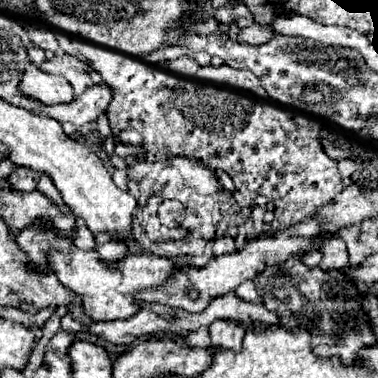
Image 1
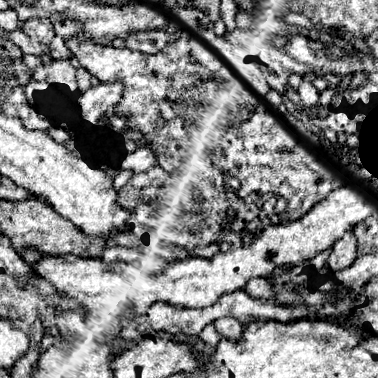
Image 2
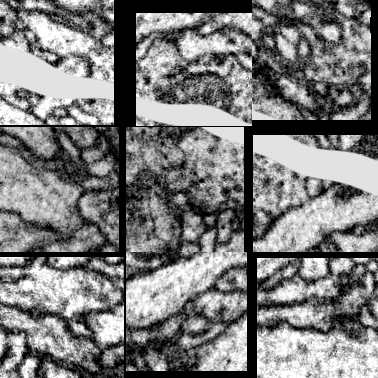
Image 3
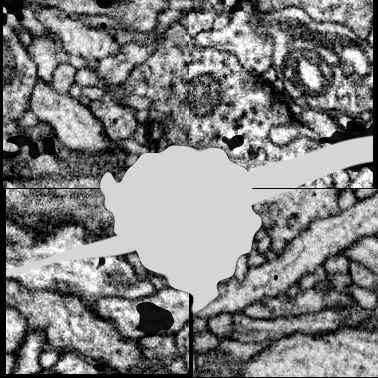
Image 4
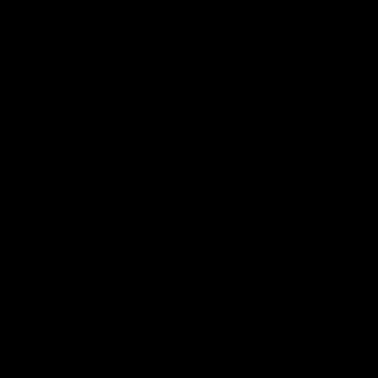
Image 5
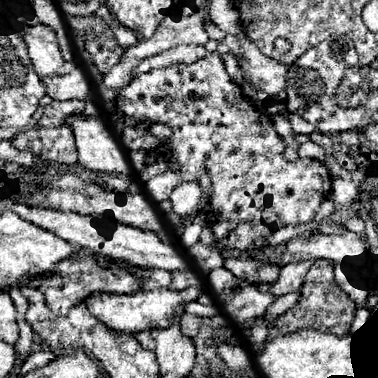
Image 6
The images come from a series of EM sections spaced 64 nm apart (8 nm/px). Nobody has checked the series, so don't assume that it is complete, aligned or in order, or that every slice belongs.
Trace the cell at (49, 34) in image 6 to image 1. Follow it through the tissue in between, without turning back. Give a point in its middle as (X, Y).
(70, 67)

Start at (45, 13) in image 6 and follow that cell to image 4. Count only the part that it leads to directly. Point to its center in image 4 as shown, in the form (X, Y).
(87, 43)

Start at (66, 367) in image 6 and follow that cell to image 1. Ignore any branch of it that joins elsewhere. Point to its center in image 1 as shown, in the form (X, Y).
(91, 367)

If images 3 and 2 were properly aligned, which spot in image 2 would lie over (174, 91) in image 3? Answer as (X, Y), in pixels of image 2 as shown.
(194, 96)

